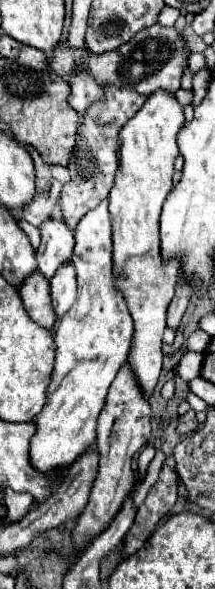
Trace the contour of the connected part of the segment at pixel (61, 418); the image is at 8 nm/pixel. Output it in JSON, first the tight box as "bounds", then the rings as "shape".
{"bounds":[31,199,133,473],"shape":[[[107,199],[101,201],[95,209],[91,209],[75,229],[75,249],[73,249],[73,265],[77,271],[77,301],[75,305],[61,317],[61,327],[55,327],[55,345],[57,359],[51,377],[51,385],[47,389],[47,405],[35,417],[37,433],[31,441],[31,463],[43,473],[51,473],[53,469],[69,467],[87,447],[95,443],[95,429],[99,413],[105,405],[109,385],[113,383],[117,371],[129,357],[129,347],[133,339],[133,319],[127,309],[127,301],[123,293],[117,289],[117,275],[113,273],[113,221],[107,209]]]}

